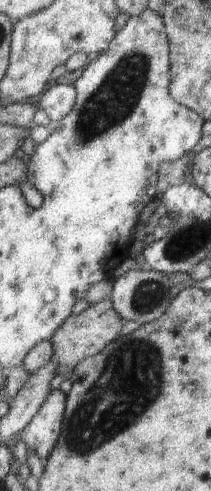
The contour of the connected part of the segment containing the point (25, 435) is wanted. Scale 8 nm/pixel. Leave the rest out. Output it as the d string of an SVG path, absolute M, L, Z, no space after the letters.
M61 389L51 390L40 410L17 437L40 458L48 457L55 447L62 430L66 399L67 395Z

